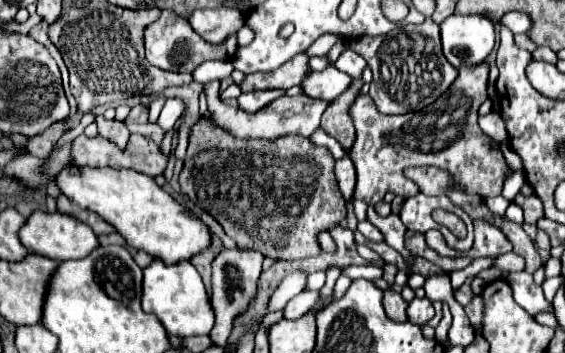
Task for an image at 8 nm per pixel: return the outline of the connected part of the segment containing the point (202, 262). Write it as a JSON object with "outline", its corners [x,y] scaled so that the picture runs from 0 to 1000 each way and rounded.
{"outline":[[[379,669],[379,691],[375,691],[368,708],[361,708],[358,720],[350,720],[350,725],[343,725],[343,731],[336,737],[336,742],[347,754],[347,765],[354,771],[354,782],[361,788],[361,805],[365,805],[368,827],[372,827],[372,765],[375,765],[375,737],[379,737],[382,720],[389,714],[389,703],[393,703],[393,686],[389,686],[389,674]]]}

